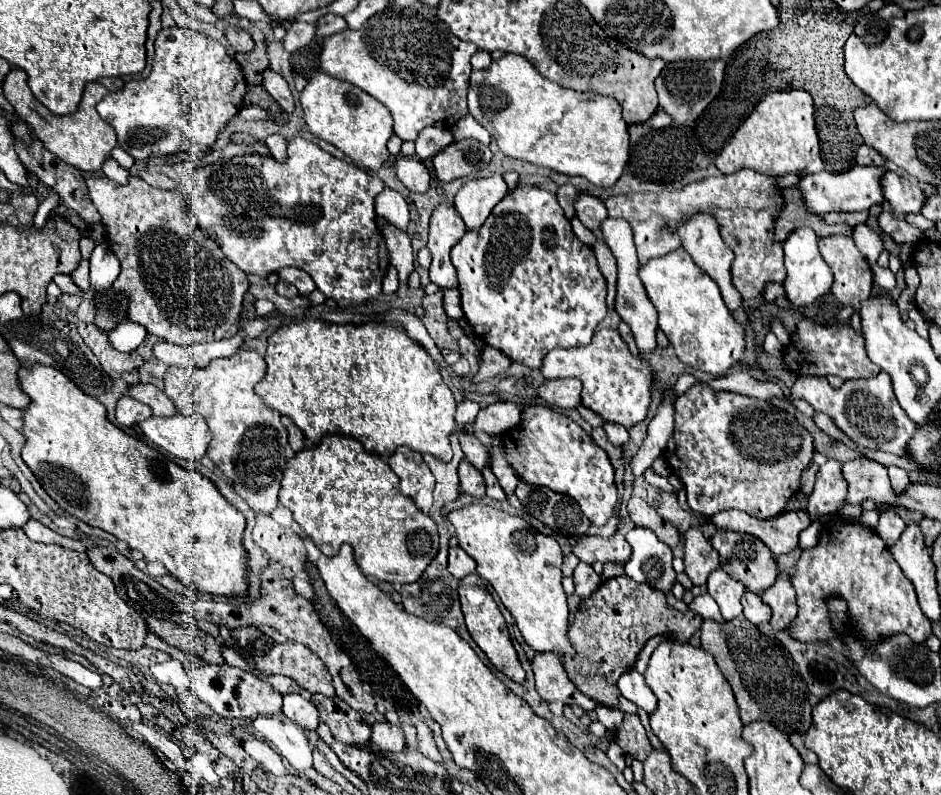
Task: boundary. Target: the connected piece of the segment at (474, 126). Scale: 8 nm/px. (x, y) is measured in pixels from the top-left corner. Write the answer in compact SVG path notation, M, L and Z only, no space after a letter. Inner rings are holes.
M468 113L451 127L454 140L460 141L466 138L474 138L485 145L491 142L491 134Z

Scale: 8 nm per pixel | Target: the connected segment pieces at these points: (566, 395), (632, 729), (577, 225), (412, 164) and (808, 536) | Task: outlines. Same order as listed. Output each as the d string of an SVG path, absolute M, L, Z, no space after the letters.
M560 378L560 380L544 380L538 388L538 396L556 408L578 408L580 406L582 382L578 378Z
M624 714L624 720L616 730L616 742L620 744L620 748L626 754L630 754L632 758L638 758L640 762L652 750L650 740L646 736L644 726L640 724L638 714Z
M572 218L570 224L572 224L574 236L576 236L580 242L584 242L584 244L588 244L588 246L592 246L592 242L596 242L596 238L592 236L592 232L590 232L586 226L582 226L582 222L578 222L578 218Z
M398 158L396 160L396 176L412 192L422 192L424 194L430 188L430 174L420 160Z
M810 524L810 526L800 534L798 546L800 546L802 550L812 548L812 546L818 542L818 534L820 534L820 524Z

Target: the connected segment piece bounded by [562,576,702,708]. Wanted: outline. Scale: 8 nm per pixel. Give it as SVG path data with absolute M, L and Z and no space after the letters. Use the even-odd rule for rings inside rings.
M626 576L610 578L604 580L590 598L582 600L576 618L568 628L568 640L576 654L572 658L562 656L562 666L568 678L586 696L594 698L598 704L618 708L620 690L616 682L626 670L634 666L636 656L640 654L646 640L650 636L666 636L676 638L684 644L694 632L698 632L700 624L702 618L698 614L672 608L666 602L662 590L638 584Z

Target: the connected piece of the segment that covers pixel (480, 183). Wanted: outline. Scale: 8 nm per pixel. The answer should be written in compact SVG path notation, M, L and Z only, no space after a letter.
M488 176L466 182L456 194L456 210L466 228L478 230L492 208L506 196L506 182L502 176Z

